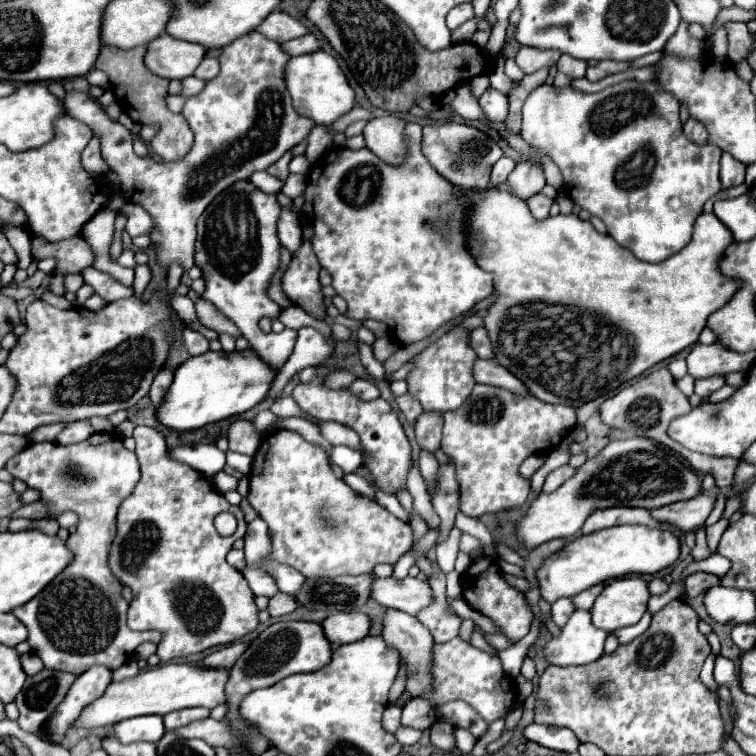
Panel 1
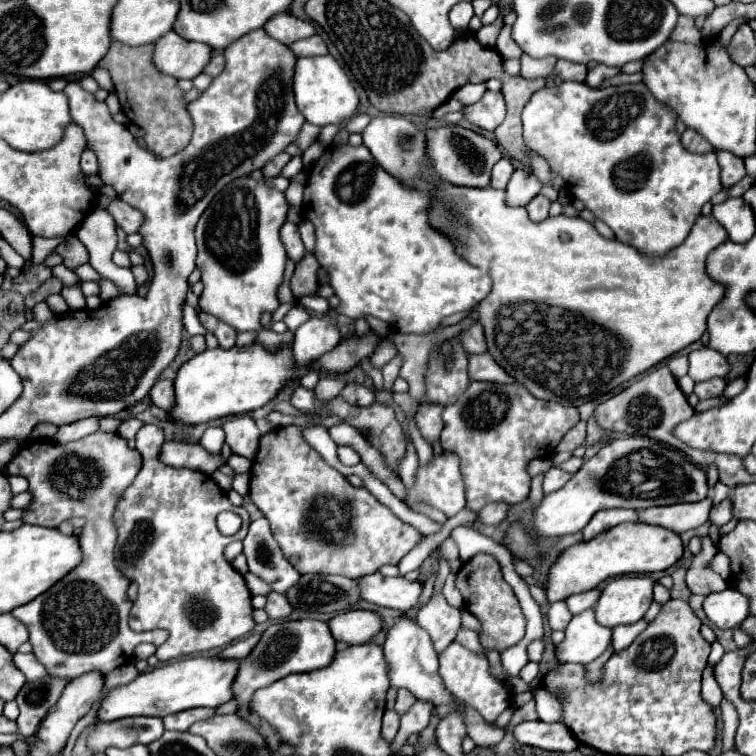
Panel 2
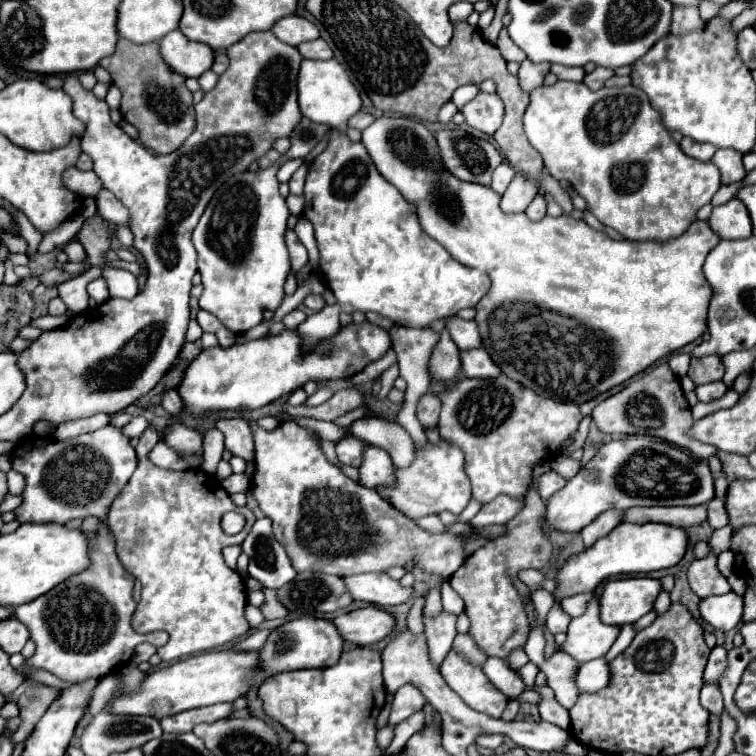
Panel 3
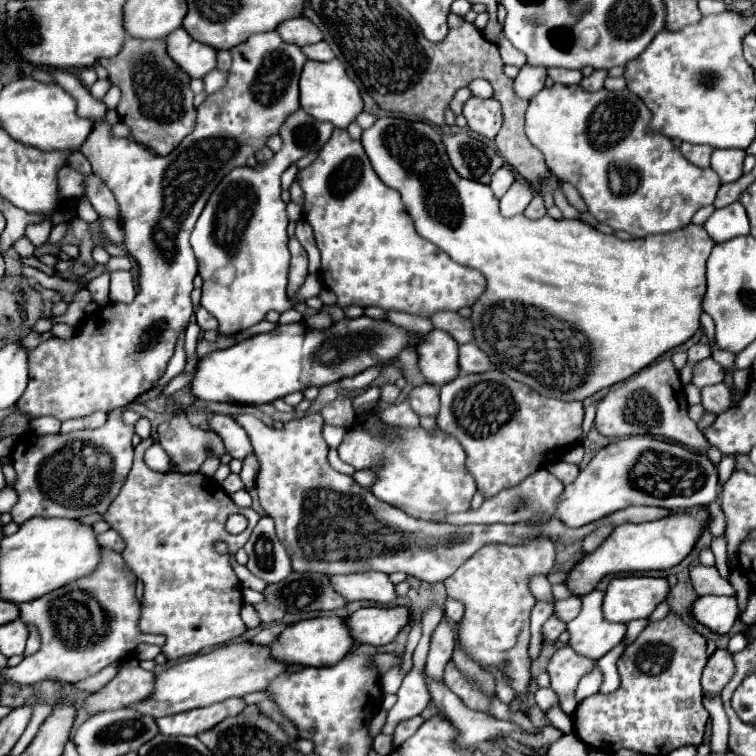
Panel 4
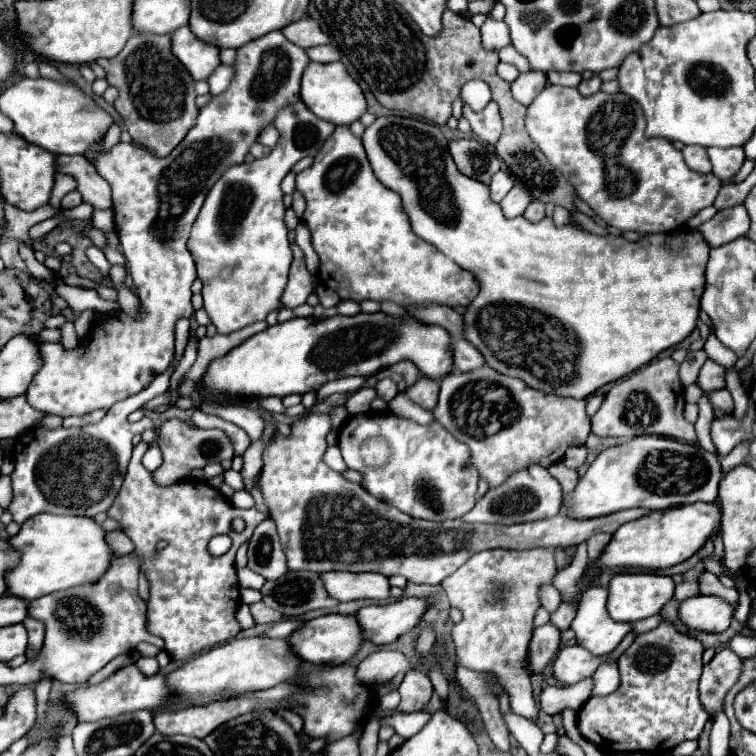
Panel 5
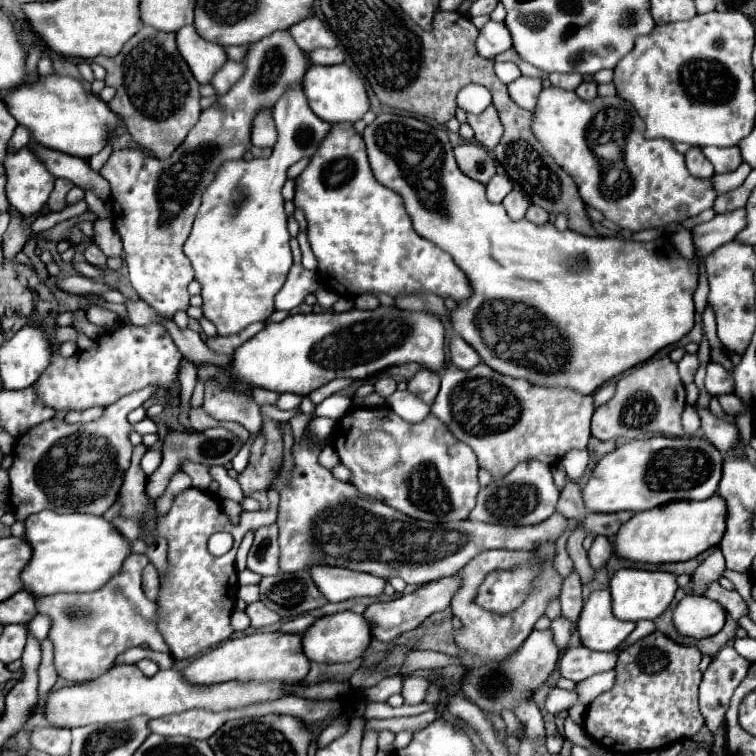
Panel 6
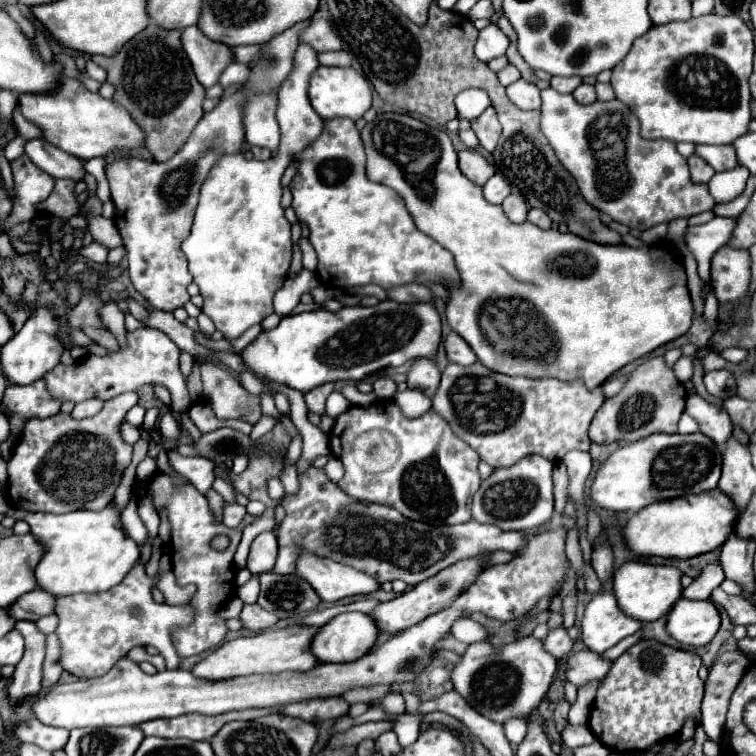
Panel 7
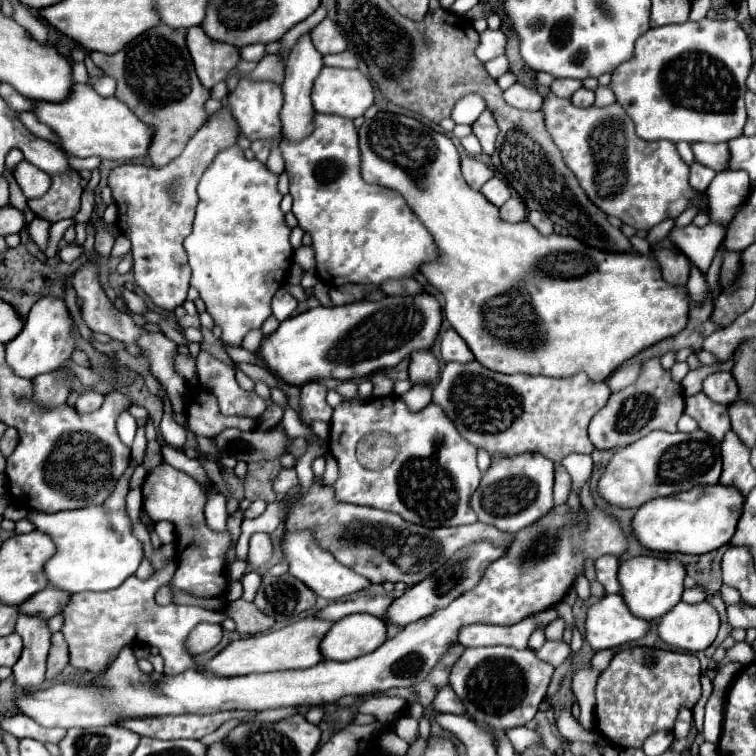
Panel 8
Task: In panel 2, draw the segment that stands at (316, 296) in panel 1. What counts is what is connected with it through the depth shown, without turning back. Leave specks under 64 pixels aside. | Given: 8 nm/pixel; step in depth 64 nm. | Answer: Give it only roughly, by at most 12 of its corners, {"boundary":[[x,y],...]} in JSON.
{"boundary":[[306,254],[290,280],[296,298],[316,294],[318,262]]}

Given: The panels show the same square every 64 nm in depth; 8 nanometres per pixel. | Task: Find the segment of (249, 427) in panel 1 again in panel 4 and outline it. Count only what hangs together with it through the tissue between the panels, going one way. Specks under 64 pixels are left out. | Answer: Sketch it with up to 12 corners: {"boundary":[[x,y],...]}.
{"boundary":[[212,414],[208,424],[218,432],[232,458],[252,452],[246,430],[232,418]]}

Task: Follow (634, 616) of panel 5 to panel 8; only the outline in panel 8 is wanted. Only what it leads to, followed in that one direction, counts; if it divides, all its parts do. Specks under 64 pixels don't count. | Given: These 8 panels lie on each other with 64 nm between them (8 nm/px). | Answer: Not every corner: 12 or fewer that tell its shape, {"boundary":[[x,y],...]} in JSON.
{"boundary":[[636,556],[618,570],[632,614],[656,620],[684,592],[676,558]]}

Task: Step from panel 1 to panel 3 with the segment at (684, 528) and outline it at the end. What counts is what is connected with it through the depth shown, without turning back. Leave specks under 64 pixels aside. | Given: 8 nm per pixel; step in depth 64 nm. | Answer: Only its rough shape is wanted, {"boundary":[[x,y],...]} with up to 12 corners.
{"boundary":[[706,506],[633,507],[622,522],[662,522],[690,528]]}

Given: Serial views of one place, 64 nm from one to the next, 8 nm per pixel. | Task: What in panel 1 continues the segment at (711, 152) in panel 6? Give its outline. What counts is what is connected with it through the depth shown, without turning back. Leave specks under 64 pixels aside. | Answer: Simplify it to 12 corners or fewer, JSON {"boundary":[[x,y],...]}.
{"boundary":[[722,154],[720,182],[724,188],[744,182],[746,166]]}

